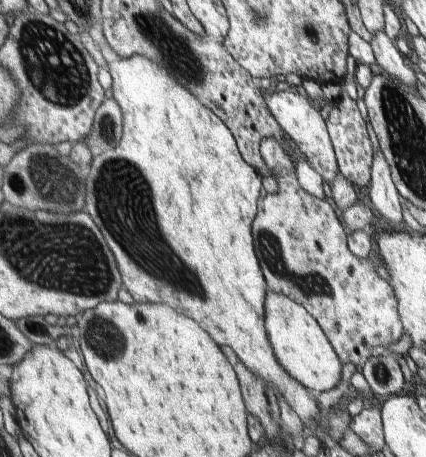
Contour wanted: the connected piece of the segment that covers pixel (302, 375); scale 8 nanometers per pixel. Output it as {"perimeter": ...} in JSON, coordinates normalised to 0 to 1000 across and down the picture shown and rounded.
{"perimeter":[[[627,632],[624,720],[641,770],[667,810],[728,858],[749,862],[798,836],[803,792],[739,694],[692,654]]]}

